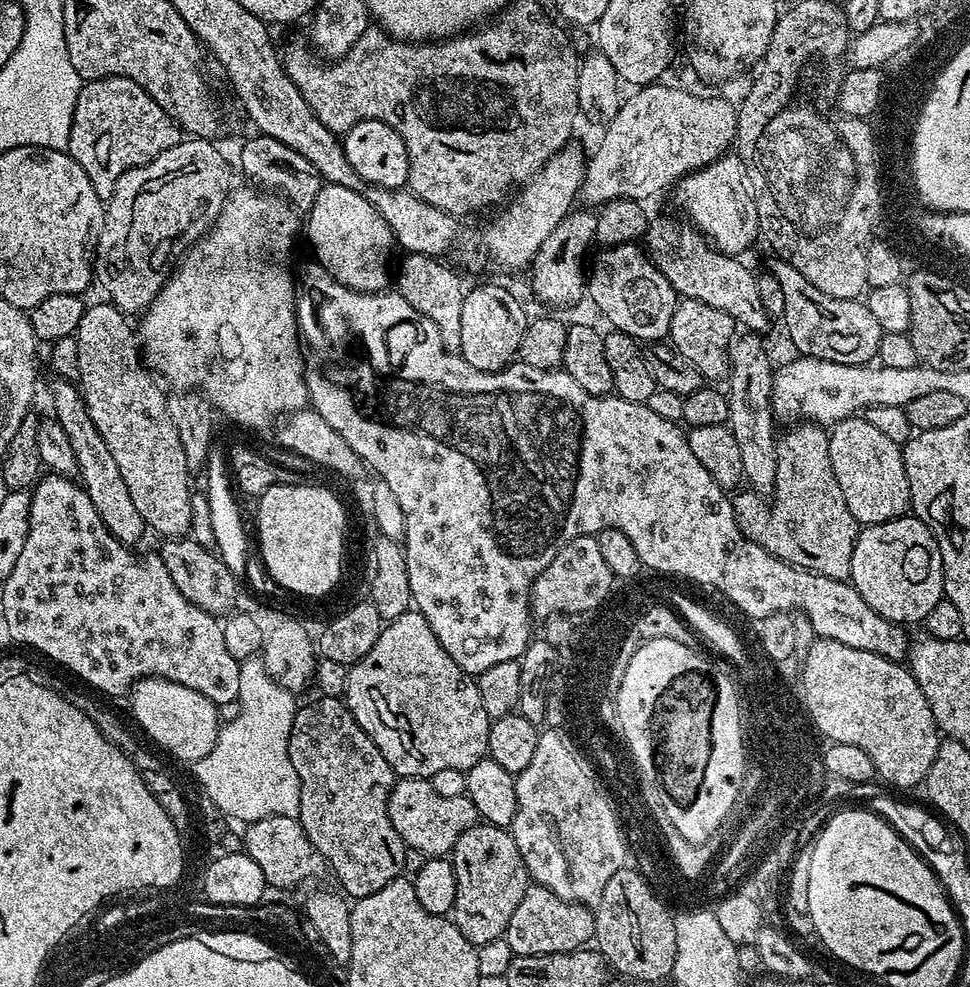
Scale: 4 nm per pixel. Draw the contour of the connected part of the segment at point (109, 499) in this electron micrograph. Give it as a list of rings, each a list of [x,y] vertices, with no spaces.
[[[53,379],[52,384],[52,408],[54,419],[61,424],[66,432],[66,437],[70,440],[71,449],[77,459],[79,470],[78,480],[84,489],[84,493],[94,502],[94,510],[98,510],[98,518],[106,526],[118,542],[129,546],[136,546],[136,543],[143,538],[146,533],[146,525],[142,514],[134,507],[134,502],[130,498],[130,490],[126,490],[126,482],[122,479],[122,473],[118,470],[118,465],[114,463],[114,457],[110,455],[109,448],[102,434],[94,426],[90,414],[84,405],[84,398],[80,395],[80,389],[71,380]]]

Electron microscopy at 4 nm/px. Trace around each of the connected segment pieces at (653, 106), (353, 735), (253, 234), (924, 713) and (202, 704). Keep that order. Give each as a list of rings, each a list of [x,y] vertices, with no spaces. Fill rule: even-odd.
[[[655,82],[650,85],[639,87],[629,99],[628,97],[621,103],[618,110],[618,114],[614,116],[612,120],[604,129],[603,136],[600,140],[600,144],[597,146],[593,156],[587,159],[585,163],[585,170],[583,176],[583,182],[580,184],[579,199],[585,201],[588,206],[603,206],[612,200],[638,200],[641,202],[647,201],[646,198],[650,198],[662,190],[667,190],[673,187],[680,181],[681,178],[695,172],[706,165],[716,161],[719,157],[726,154],[731,146],[735,143],[736,128],[737,128],[737,115],[738,110],[734,104],[730,104],[728,101],[722,98],[702,98],[696,96],[682,88],[676,86],[666,86],[664,82]]]
[[[320,696],[315,699],[297,707],[288,739],[290,762],[294,762],[300,783],[298,819],[306,830],[306,838],[314,842],[314,850],[322,854],[325,865],[336,875],[339,891],[345,897],[361,900],[370,894],[378,894],[382,886],[401,879],[404,872],[404,843],[398,838],[398,830],[394,830],[394,822],[390,822],[388,813],[388,794],[398,777],[366,730],[358,726],[354,714],[341,697]]]
[[[233,187],[228,194],[220,211],[220,217],[213,222],[211,228],[180,257],[177,265],[172,270],[162,290],[154,298],[151,306],[139,317],[138,344],[142,349],[142,360],[145,365],[165,385],[173,384],[176,390],[195,390],[203,394],[214,405],[215,411],[220,412],[228,420],[241,424],[244,428],[268,428],[281,419],[283,412],[295,414],[309,403],[308,387],[304,381],[304,361],[302,359],[302,345],[296,326],[296,298],[298,288],[292,285],[292,268],[288,265],[288,255],[292,252],[292,239],[296,231],[301,231],[302,220],[295,208],[279,194],[267,196],[256,188]]]
[[[817,638],[802,654],[804,670],[800,674],[800,684],[804,687],[802,707],[811,725],[825,741],[833,744],[859,746],[870,754],[876,767],[876,775],[882,781],[896,788],[912,788],[925,783],[934,754],[942,733],[936,726],[936,719],[926,702],[926,694],[918,686],[911,671],[903,663],[887,660],[873,652],[854,650],[854,646],[842,646],[842,642]]]
[[[149,676],[147,680],[139,680],[134,685],[131,696],[132,716],[140,723],[139,731],[144,731],[158,747],[165,748],[170,755],[195,762],[206,758],[206,754],[210,754],[216,745],[222,727],[222,719],[216,713],[219,712],[218,705],[210,698],[190,690],[190,686]]]

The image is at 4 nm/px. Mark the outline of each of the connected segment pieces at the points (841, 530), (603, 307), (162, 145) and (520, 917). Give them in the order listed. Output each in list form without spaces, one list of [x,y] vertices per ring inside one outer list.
[[[800,422],[789,428],[792,429],[785,436],[781,435],[776,445],[778,474],[776,490],[770,500],[772,509],[751,490],[737,491],[731,499],[739,532],[795,568],[805,568],[807,572],[817,572],[826,578],[848,580],[852,575],[858,525],[854,514],[850,514],[850,506],[846,506],[846,498],[842,498],[838,478],[834,478],[834,470],[830,466],[828,432],[821,425],[811,422]]]
[[[639,243],[635,244],[619,244],[613,248],[604,248],[600,250],[600,253],[596,256],[596,261],[591,261],[590,267],[586,272],[586,296],[587,299],[592,299],[592,304],[609,320],[611,327],[617,332],[624,332],[627,336],[632,336],[638,342],[660,342],[667,337],[668,331],[670,330],[670,322],[674,318],[674,310],[678,303],[678,297],[676,291],[670,286],[670,282],[666,282],[666,278],[661,274],[660,271],[652,264],[652,259],[648,256],[647,251]]]
[[[107,76],[81,83],[66,151],[86,170],[90,186],[107,202],[122,174],[149,164],[181,139],[180,125],[170,119],[166,110],[162,110],[138,82],[125,76]]]
[[[529,883],[522,902],[514,909],[510,917],[510,926],[506,926],[503,940],[510,946],[513,956],[530,954],[562,954],[579,952],[584,944],[596,935],[596,917],[591,907],[575,904],[573,900],[564,900],[547,883]]]

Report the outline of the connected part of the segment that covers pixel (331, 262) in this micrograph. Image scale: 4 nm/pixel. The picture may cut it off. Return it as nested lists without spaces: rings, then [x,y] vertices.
[[[324,184],[318,190],[318,198],[314,198],[314,206],[306,214],[306,232],[308,228],[308,240],[312,243],[312,252],[316,255],[315,263],[328,273],[331,279],[336,280],[342,286],[346,286],[355,292],[383,292],[390,284],[390,268],[384,265],[384,247],[390,244],[392,235],[390,226],[366,202],[362,194],[354,190],[346,190],[346,186],[334,186]]]

